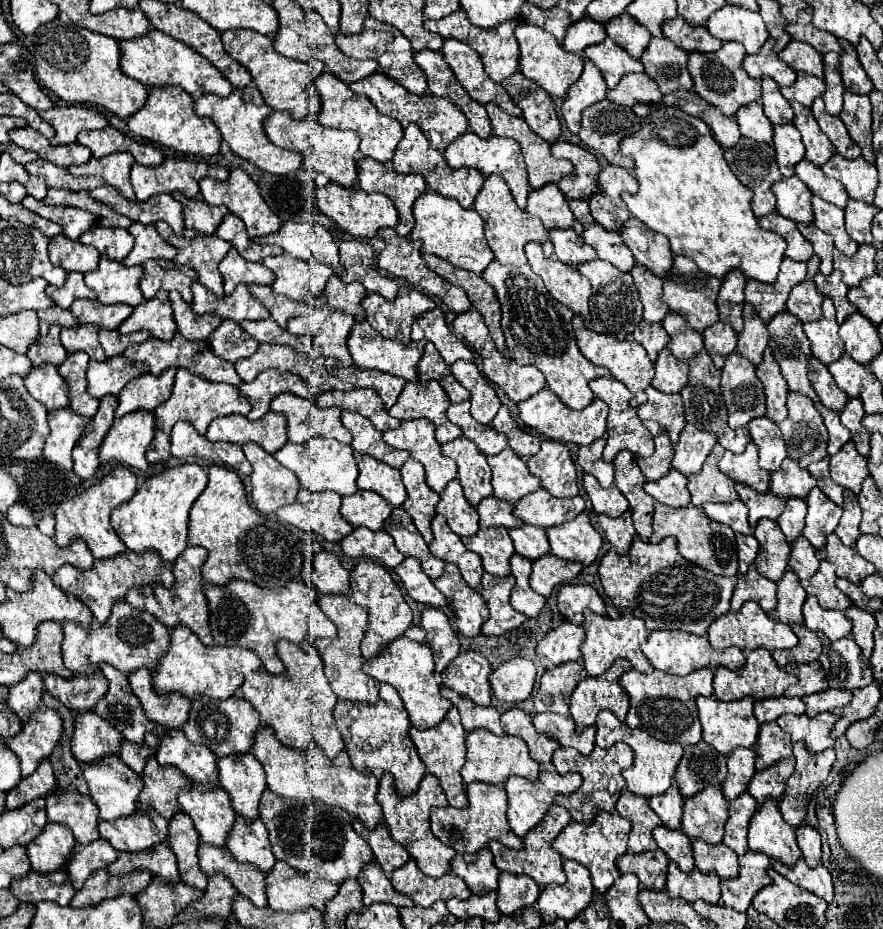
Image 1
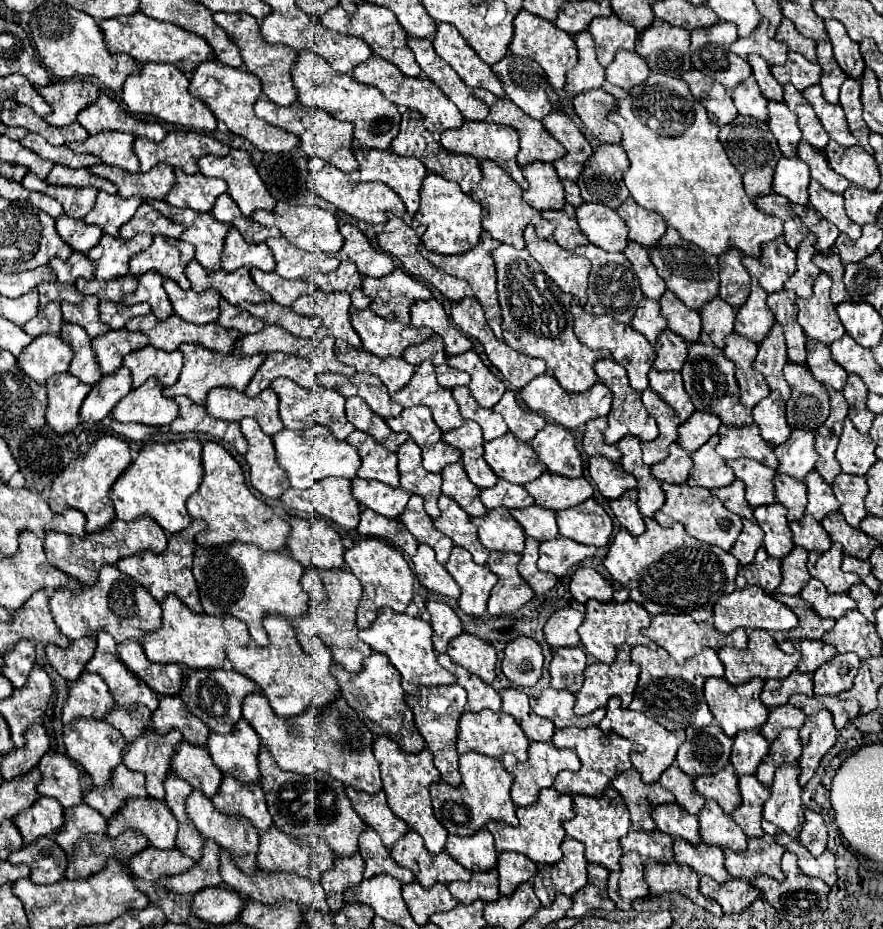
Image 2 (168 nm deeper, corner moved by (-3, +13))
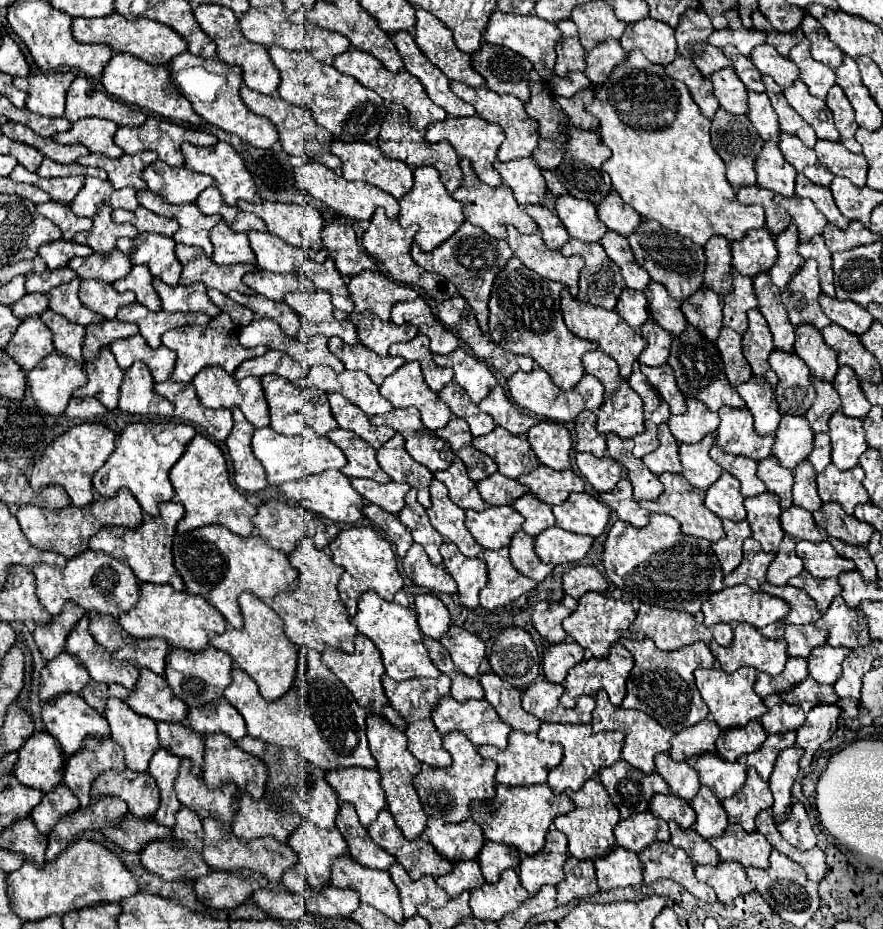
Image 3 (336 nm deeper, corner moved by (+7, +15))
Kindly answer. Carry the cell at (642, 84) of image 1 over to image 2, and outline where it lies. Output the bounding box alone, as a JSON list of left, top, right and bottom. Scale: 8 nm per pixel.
[606,50,650,90]

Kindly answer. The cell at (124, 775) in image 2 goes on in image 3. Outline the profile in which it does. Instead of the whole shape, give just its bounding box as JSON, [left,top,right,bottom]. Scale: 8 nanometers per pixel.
[64,736,124,808]

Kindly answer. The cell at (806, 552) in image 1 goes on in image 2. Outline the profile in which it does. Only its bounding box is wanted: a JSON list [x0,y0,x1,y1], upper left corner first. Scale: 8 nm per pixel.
[790,516,832,552]

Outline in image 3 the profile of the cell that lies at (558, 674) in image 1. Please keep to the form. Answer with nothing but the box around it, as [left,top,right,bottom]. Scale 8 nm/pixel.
[542,642,582,684]

